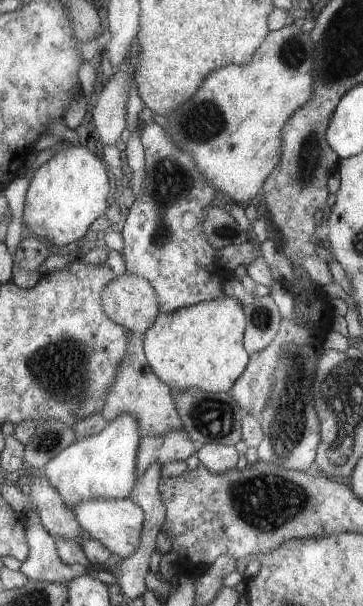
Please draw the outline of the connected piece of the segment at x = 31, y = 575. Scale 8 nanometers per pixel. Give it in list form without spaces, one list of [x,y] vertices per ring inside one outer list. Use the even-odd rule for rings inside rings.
[[[32,510],[25,514],[25,537],[29,554],[20,564],[19,571],[30,580],[40,582],[65,582],[85,575],[104,584],[117,583],[116,577],[104,570],[92,570],[80,565],[65,564],[56,553],[54,538],[46,532],[38,513]]]

